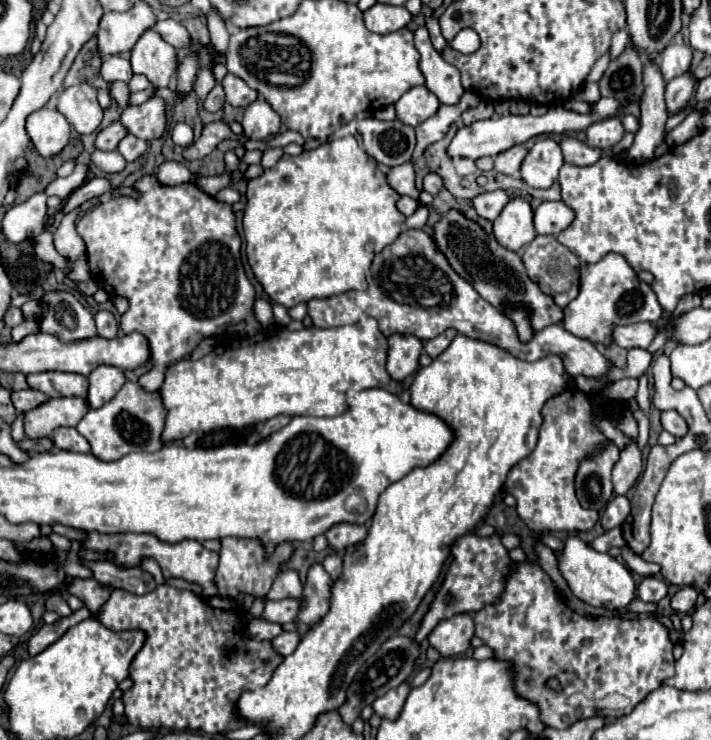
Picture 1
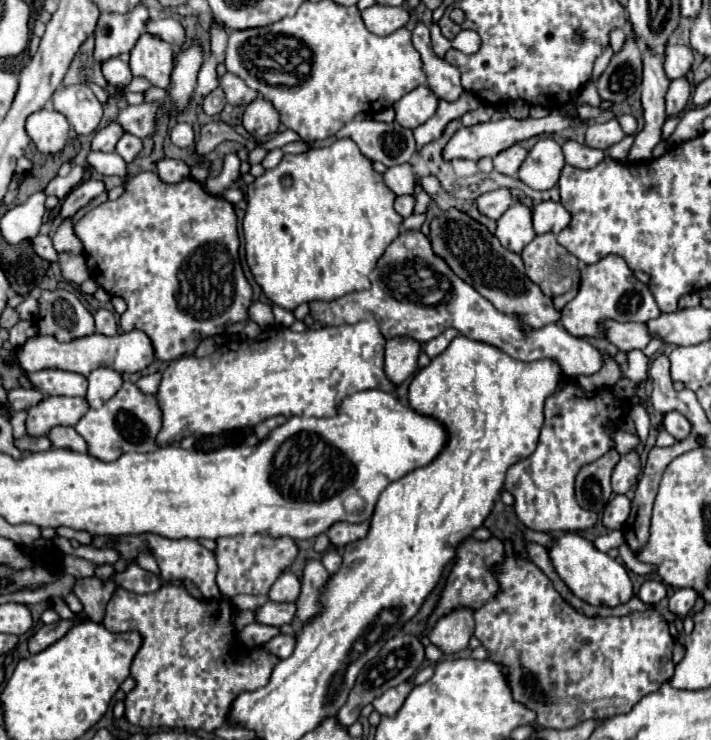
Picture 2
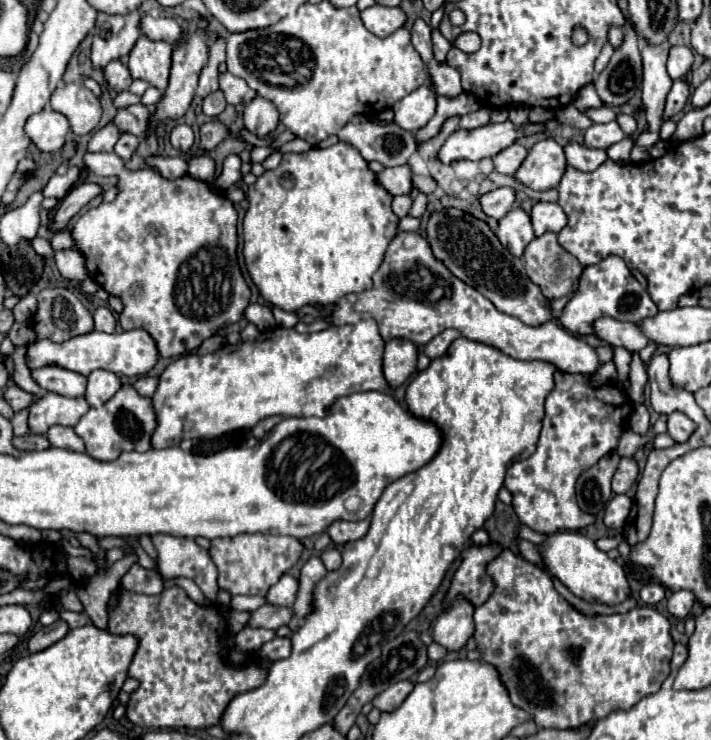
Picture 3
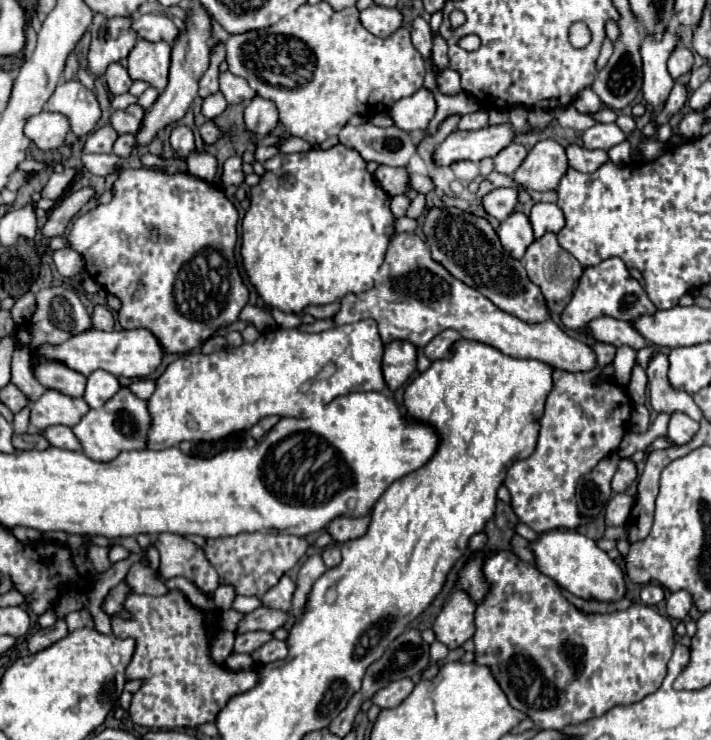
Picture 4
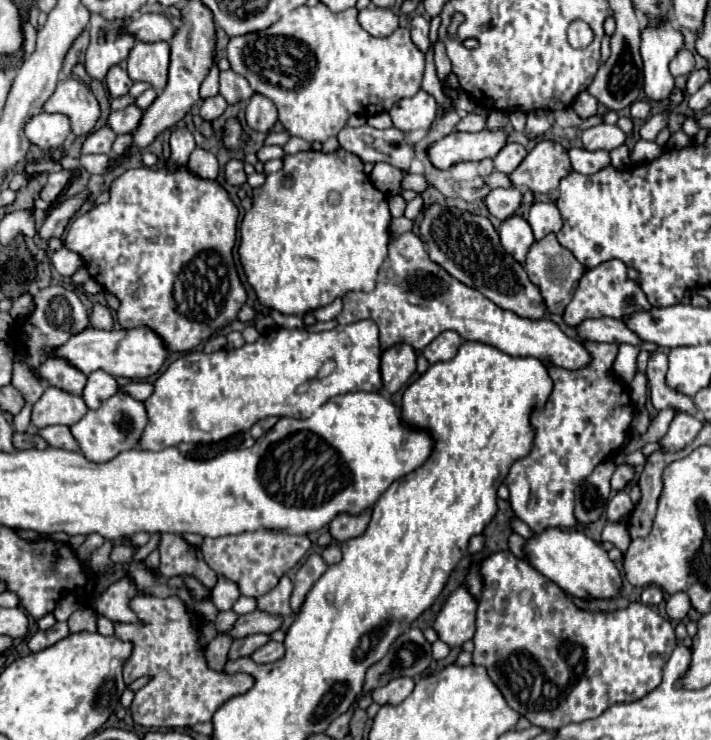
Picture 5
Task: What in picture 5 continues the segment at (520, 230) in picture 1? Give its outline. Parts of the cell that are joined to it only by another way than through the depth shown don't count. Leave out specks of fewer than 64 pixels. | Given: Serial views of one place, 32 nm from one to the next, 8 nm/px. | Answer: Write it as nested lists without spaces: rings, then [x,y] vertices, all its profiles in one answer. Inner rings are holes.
[[[510,216],[508,220],[502,222],[500,240],[502,240],[504,250],[520,264],[524,264],[526,254],[528,254],[530,246],[534,244],[532,230],[528,228],[528,222],[520,216]]]

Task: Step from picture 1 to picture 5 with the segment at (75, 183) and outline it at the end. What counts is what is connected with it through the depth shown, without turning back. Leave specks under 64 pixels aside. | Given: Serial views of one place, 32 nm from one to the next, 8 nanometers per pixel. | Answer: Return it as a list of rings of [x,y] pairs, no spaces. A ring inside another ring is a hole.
[[[60,170],[60,172],[50,174],[48,182],[46,182],[46,188],[42,188],[42,192],[40,192],[40,198],[54,204],[56,198],[60,196],[60,192],[66,188],[68,180],[70,180],[70,172],[68,170]]]

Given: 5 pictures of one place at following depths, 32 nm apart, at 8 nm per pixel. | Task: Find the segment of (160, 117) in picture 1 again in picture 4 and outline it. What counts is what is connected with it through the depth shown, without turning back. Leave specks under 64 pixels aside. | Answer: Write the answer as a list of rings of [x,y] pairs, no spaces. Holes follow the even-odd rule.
[[[138,104],[128,106],[126,110],[116,110],[116,112],[110,116],[110,126],[112,126],[118,134],[136,134],[136,132],[140,130],[144,112],[146,112],[146,110],[142,110]]]

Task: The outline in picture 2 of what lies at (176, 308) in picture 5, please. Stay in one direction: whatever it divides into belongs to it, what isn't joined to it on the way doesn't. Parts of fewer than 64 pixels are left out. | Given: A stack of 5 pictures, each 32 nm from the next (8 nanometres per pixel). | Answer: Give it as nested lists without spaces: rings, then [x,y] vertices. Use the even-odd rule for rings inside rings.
[[[176,124],[170,132],[170,138],[172,138],[172,144],[174,146],[182,146],[182,148],[188,148],[194,144],[194,132],[192,132],[192,126],[188,124]],[[110,168],[110,175],[119,175],[124,179],[124,194],[114,200],[114,202],[104,202],[98,208],[92,208],[90,212],[86,212],[76,224],[74,224],[74,234],[80,238],[82,248],[84,248],[84,256],[86,256],[86,264],[90,270],[90,276],[110,294],[110,296],[120,296],[126,302],[126,312],[120,316],[120,326],[124,332],[130,332],[132,328],[138,328],[142,332],[146,332],[154,344],[156,350],[156,358],[158,360],[176,360],[180,356],[188,356],[196,350],[196,346],[204,340],[210,338],[214,334],[218,334],[226,322],[240,322],[240,320],[248,320],[248,306],[252,302],[252,288],[248,286],[248,280],[242,274],[242,266],[240,266],[240,258],[238,258],[238,232],[236,232],[236,212],[234,206],[220,198],[214,196],[210,192],[206,192],[204,184],[200,184],[194,178],[186,178],[180,180],[176,184],[166,184],[158,178],[156,172],[140,172],[135,176],[129,176],[127,168]]]

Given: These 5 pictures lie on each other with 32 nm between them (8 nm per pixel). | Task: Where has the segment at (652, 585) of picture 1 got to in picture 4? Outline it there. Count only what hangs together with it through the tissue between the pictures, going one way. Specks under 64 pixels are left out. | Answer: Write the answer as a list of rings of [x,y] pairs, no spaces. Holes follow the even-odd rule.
[[[648,584],[642,588],[642,602],[648,606],[656,606],[664,598],[664,590],[656,584]]]

